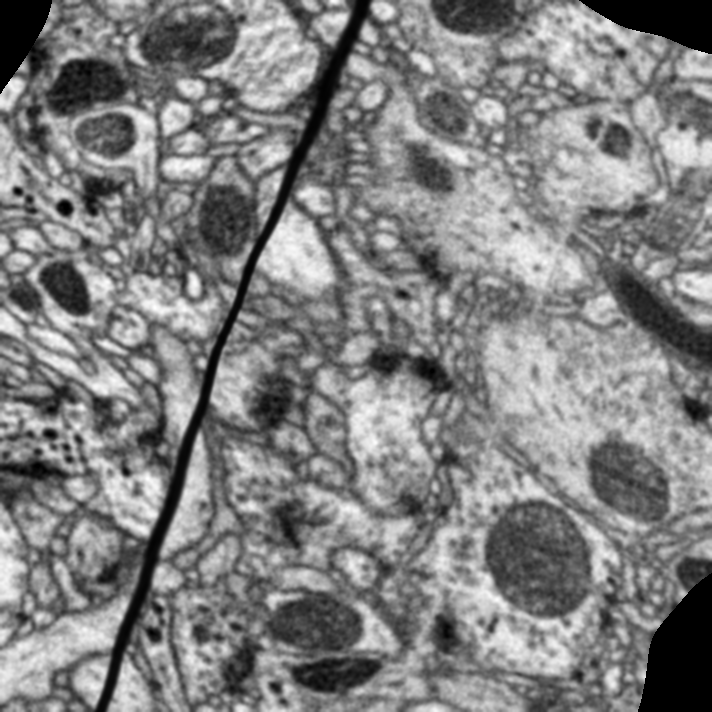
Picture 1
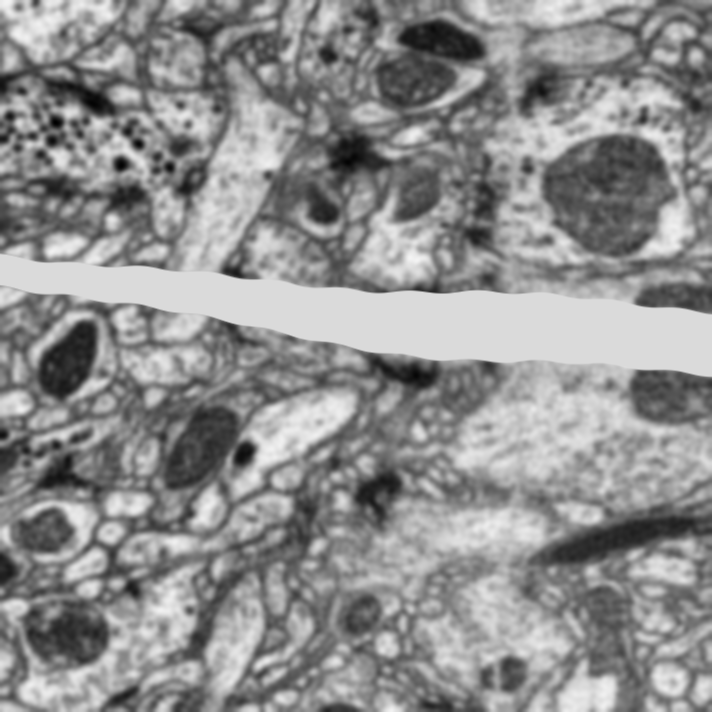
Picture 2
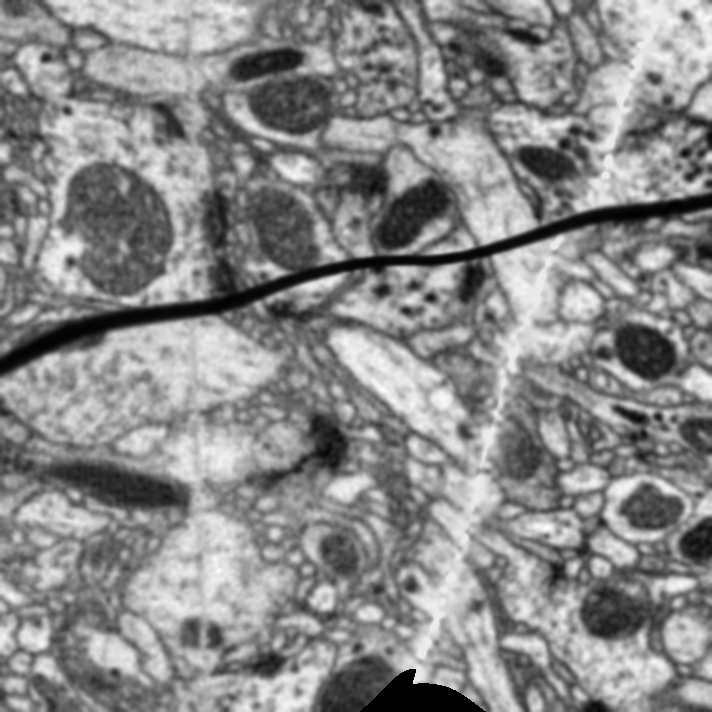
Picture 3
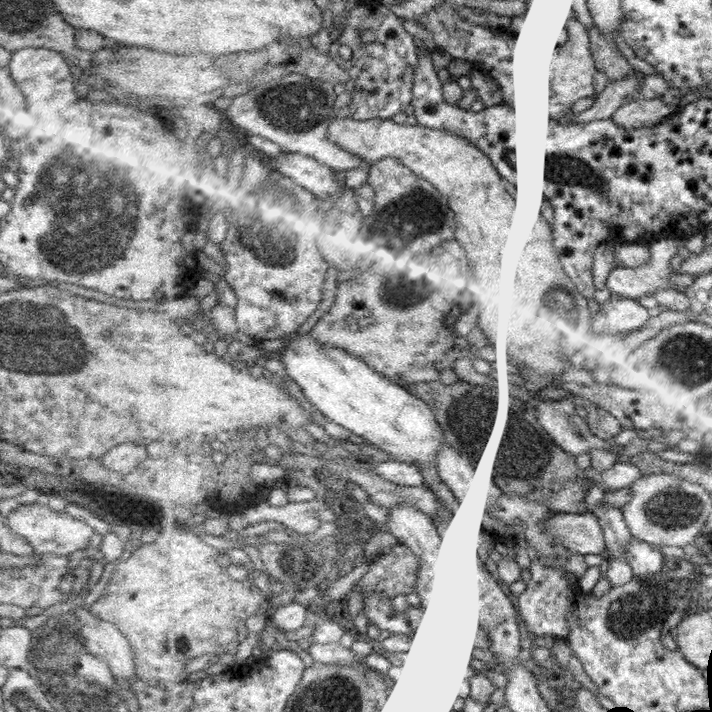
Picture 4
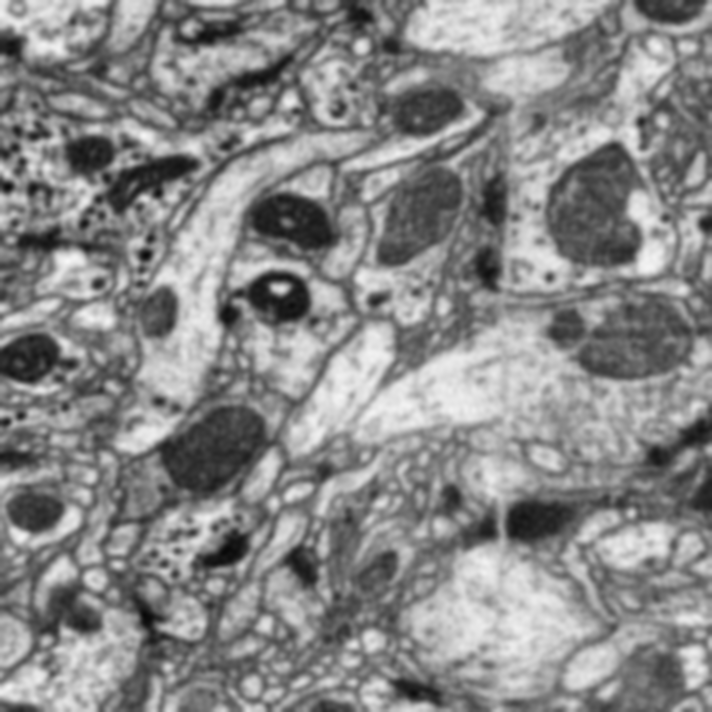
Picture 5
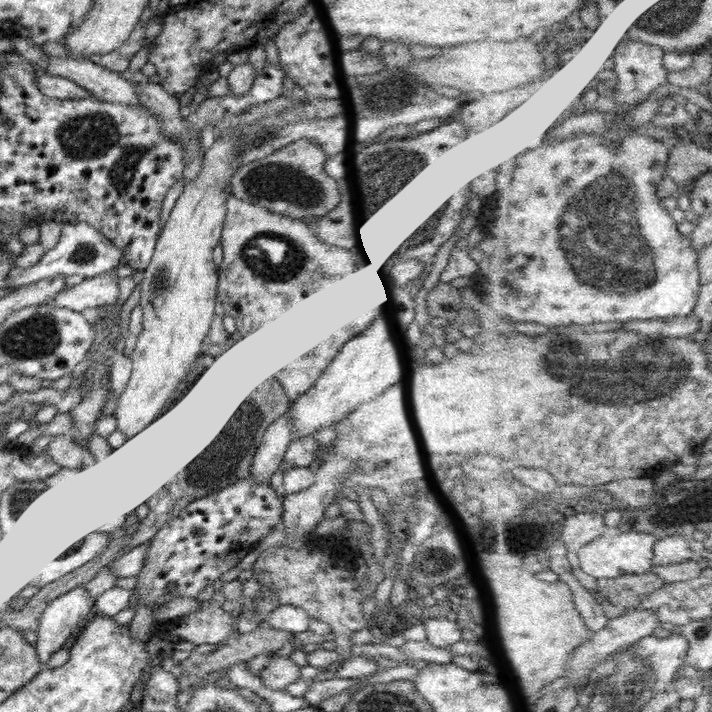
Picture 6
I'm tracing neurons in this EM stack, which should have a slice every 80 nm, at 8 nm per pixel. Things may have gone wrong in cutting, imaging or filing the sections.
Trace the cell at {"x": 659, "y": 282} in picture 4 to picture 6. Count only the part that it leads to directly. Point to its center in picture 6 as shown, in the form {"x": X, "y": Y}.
{"x": 81, "y": 251}

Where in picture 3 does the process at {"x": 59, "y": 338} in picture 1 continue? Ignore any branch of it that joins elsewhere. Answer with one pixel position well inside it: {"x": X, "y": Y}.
{"x": 655, "y": 257}

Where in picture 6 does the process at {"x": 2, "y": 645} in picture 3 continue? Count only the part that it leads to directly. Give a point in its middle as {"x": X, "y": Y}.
{"x": 709, "y": 646}

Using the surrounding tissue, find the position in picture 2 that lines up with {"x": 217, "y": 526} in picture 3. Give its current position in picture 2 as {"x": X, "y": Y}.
{"x": 486, "y": 585}

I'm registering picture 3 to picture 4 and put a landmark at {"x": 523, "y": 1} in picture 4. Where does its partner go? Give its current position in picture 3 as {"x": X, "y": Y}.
{"x": 536, "y": 0}

